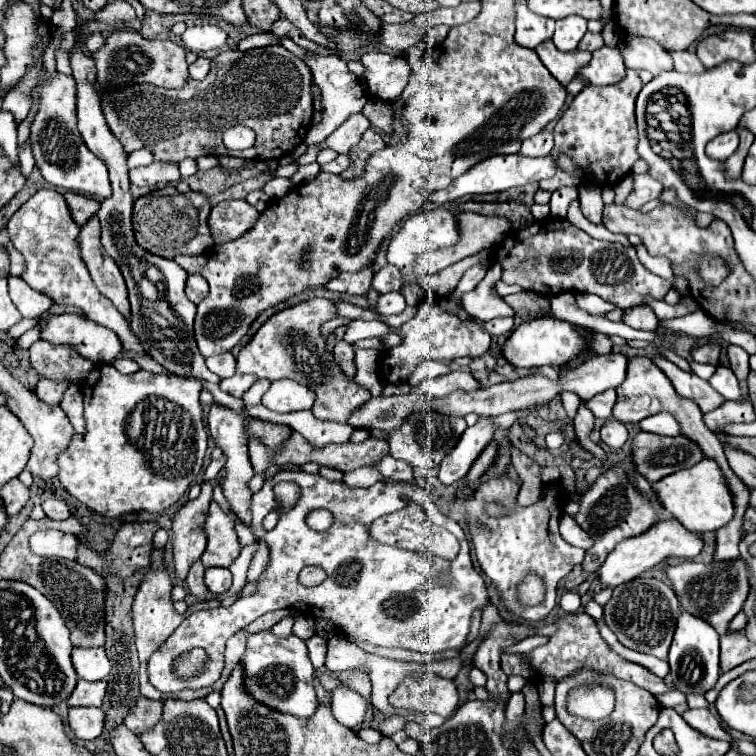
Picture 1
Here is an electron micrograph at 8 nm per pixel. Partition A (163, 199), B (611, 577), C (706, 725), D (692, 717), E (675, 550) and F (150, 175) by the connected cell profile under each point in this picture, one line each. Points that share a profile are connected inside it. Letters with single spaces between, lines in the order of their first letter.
A
B E
C D
F

